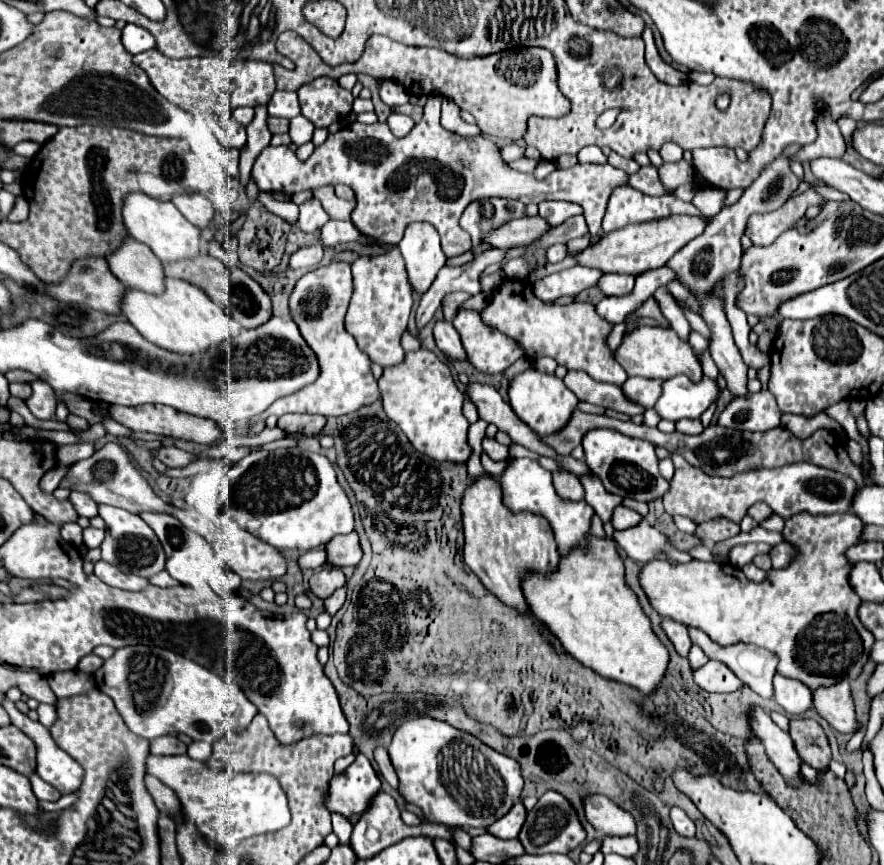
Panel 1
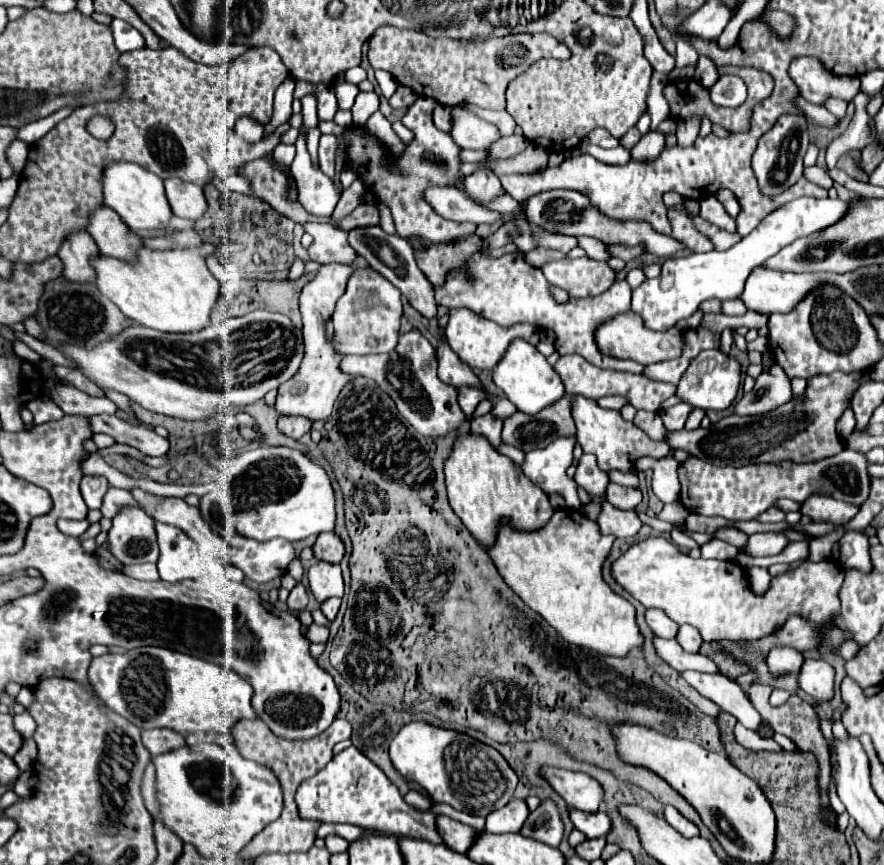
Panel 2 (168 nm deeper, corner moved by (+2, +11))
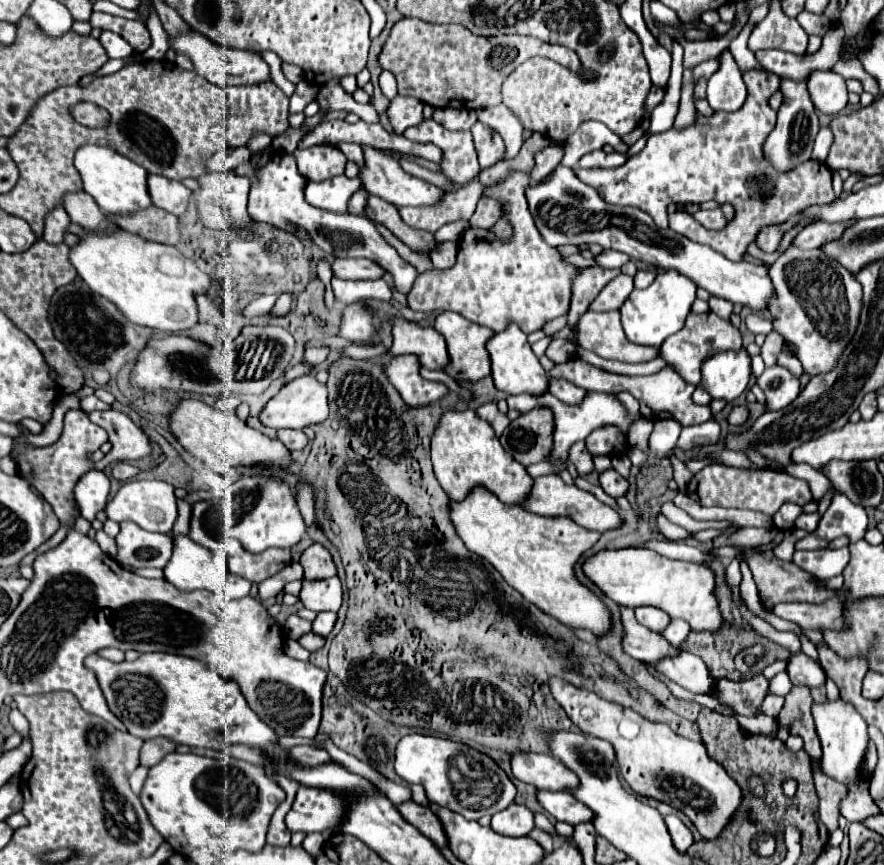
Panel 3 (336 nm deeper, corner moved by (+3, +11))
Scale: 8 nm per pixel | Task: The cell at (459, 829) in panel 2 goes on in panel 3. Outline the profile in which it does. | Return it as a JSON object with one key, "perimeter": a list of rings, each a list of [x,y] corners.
{"perimeter":[[[405,801],[401,805],[397,805],[399,813],[403,815],[403,819],[407,823],[411,823],[413,827],[417,827],[427,839],[431,839],[439,849],[447,847],[447,837],[443,833],[443,825],[441,821],[431,813],[429,807],[421,807],[413,801]]]}

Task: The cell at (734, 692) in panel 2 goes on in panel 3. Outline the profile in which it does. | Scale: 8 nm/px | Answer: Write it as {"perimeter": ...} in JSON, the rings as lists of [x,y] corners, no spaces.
{"perimeter":[[[687,651],[677,653],[677,657],[665,657],[665,661],[657,661],[657,671],[667,675],[671,681],[693,693],[711,693],[715,679],[709,675],[705,663]]]}

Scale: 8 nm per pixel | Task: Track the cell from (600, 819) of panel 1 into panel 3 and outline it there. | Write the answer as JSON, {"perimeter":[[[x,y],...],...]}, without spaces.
{"perimeter":[[[529,751],[511,753],[511,771],[515,779],[523,783],[531,783],[537,789],[563,791],[577,785],[577,777],[569,769],[565,769],[561,761],[545,753],[541,755]]]}

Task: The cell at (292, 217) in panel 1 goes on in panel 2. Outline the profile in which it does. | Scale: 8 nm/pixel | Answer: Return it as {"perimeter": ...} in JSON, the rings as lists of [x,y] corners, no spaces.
{"perimeter":[[[309,222],[304,224],[306,233],[313,237],[312,245],[308,247],[308,257],[318,263],[352,263],[356,253],[348,243],[348,231],[334,229],[328,223]]]}

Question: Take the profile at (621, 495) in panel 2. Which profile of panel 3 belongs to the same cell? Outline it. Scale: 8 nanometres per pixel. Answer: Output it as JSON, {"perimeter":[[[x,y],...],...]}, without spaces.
{"perimeter":[[[607,469],[603,473],[599,473],[599,485],[603,487],[603,491],[611,497],[619,497],[627,493],[627,479],[623,479],[615,469]]]}

